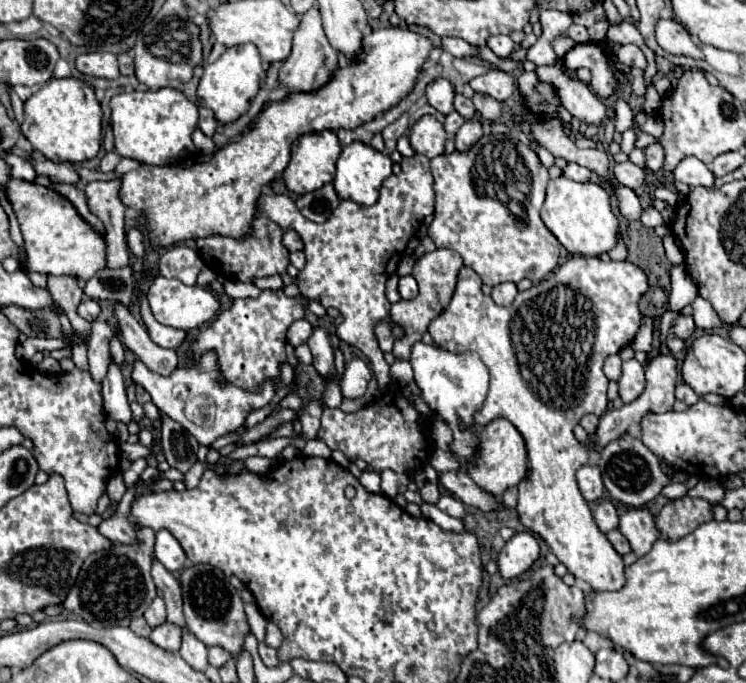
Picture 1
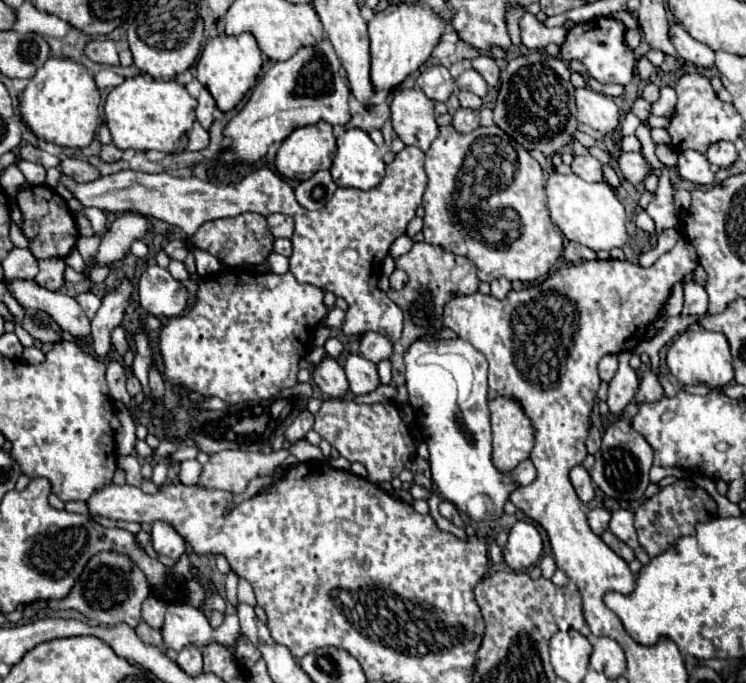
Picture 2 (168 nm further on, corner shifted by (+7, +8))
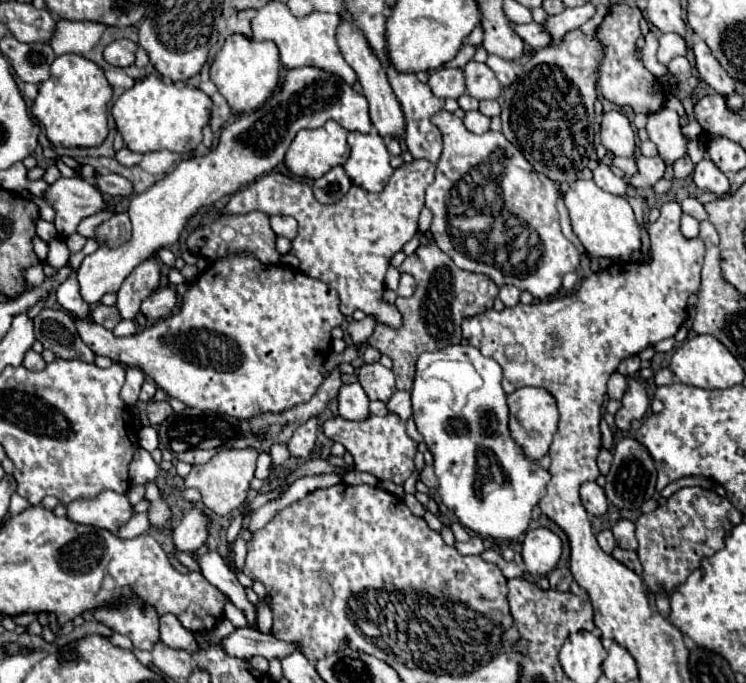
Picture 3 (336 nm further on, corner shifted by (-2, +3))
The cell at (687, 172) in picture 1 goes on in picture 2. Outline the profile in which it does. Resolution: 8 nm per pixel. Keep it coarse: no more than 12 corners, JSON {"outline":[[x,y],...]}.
{"outline":[[696,150],[678,154],[678,172],[700,186],[714,182],[704,154]]}

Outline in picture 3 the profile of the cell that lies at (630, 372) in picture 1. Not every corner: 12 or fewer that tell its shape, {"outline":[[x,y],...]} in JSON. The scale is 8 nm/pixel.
{"outline":[[629,379],[615,423],[629,431],[631,421],[643,419],[649,409],[643,385]]}

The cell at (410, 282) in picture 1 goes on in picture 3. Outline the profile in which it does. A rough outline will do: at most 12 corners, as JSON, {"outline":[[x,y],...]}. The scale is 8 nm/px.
{"outline":[[401,273],[397,295],[411,297],[415,293],[415,279]]}

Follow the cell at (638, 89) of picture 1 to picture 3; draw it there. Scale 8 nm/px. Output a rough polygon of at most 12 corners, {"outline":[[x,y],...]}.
{"outline":[[675,33],[659,35],[657,61],[667,67],[687,55],[687,41]]}

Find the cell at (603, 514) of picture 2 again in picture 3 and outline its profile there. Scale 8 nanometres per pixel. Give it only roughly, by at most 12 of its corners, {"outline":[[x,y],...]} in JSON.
{"outline":[[611,529],[597,535],[599,547],[605,553],[615,549],[615,539]]}

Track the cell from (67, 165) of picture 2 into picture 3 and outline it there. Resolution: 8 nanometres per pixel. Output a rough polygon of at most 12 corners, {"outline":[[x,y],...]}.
{"outline":[[113,173],[97,175],[97,187],[109,197],[133,195],[133,183]]}

